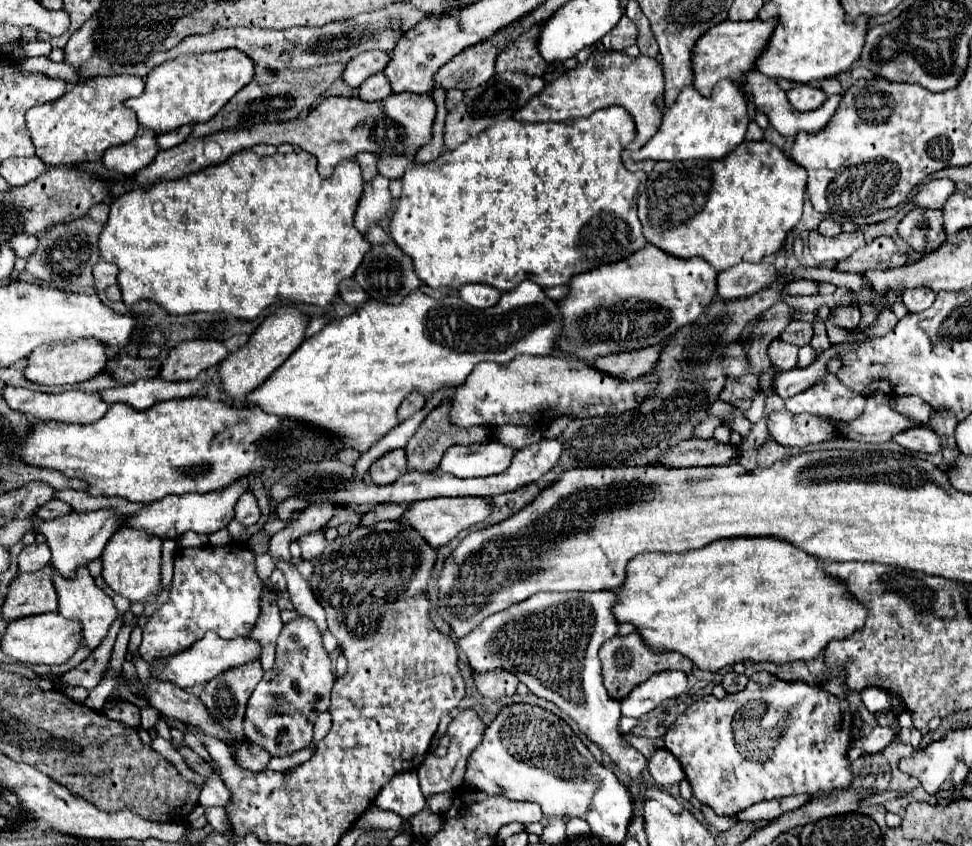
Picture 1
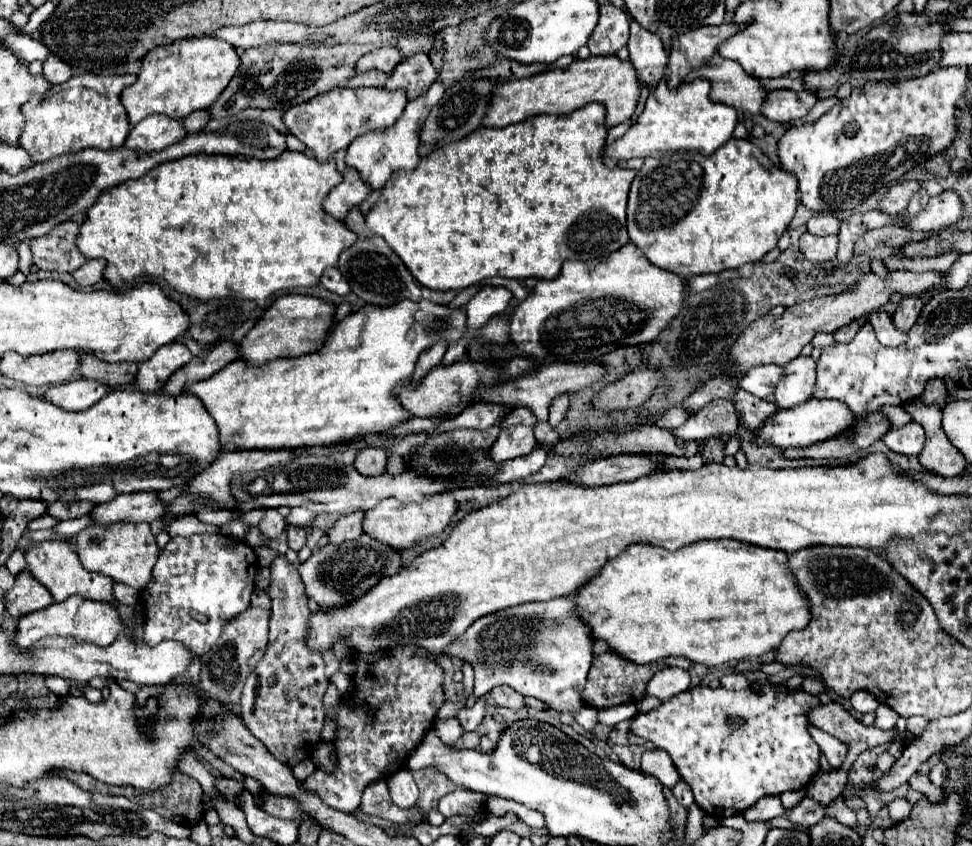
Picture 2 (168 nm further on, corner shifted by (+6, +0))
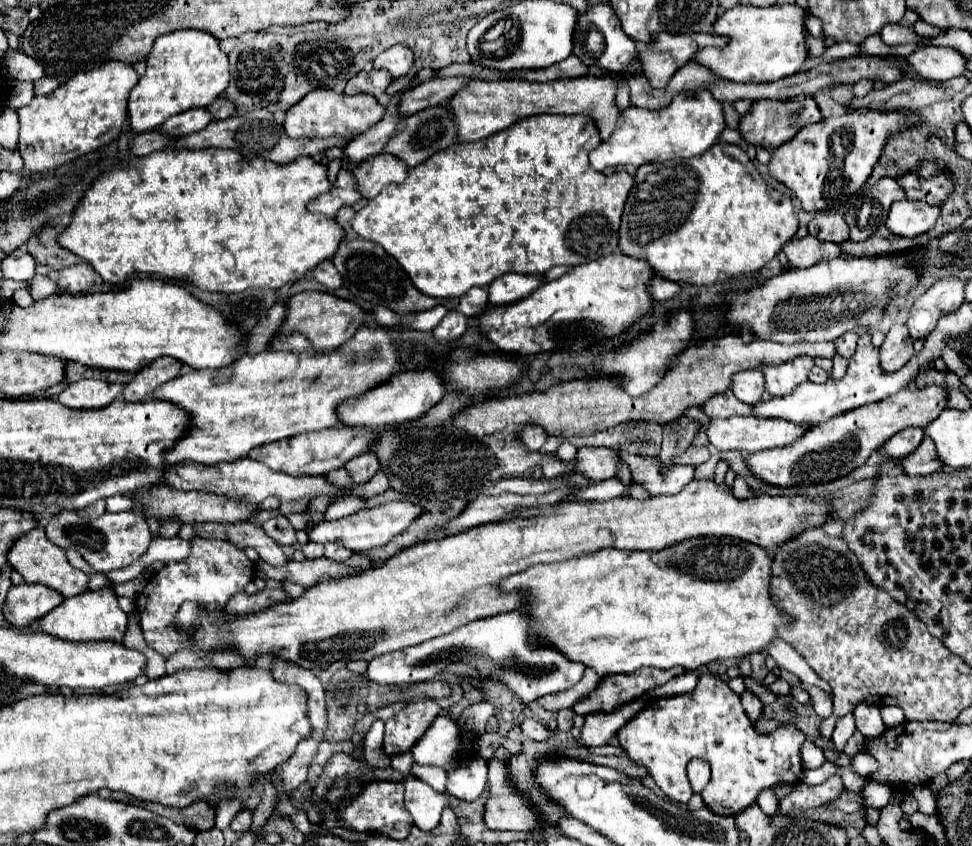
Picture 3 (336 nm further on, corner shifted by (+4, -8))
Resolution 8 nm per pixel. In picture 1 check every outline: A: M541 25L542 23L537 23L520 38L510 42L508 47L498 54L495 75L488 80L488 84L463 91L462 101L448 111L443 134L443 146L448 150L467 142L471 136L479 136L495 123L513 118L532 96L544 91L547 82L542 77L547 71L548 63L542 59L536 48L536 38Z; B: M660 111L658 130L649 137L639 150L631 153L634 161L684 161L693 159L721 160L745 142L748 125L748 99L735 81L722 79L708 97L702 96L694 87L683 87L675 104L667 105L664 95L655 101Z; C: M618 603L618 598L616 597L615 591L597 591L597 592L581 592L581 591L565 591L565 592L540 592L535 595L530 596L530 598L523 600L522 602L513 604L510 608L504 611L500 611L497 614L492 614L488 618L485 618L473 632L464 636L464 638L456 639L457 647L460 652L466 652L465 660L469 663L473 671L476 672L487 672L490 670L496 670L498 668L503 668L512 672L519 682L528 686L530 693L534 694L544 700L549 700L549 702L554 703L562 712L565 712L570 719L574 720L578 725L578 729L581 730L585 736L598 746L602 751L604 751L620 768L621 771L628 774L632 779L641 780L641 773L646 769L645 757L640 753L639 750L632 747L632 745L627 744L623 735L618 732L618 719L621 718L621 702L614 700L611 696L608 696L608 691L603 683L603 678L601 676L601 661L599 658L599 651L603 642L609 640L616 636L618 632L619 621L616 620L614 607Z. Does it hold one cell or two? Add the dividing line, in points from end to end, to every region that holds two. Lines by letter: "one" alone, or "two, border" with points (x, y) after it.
A: two, border (495, 73), (506, 70), (525, 71), (528, 74), (541, 77)
B: one
C: one

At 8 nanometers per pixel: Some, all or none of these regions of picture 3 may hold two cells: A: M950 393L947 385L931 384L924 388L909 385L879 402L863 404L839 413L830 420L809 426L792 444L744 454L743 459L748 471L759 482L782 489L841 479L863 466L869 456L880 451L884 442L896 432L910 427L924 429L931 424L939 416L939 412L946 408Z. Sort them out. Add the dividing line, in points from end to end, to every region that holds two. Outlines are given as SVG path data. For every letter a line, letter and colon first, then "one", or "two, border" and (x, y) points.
A: one

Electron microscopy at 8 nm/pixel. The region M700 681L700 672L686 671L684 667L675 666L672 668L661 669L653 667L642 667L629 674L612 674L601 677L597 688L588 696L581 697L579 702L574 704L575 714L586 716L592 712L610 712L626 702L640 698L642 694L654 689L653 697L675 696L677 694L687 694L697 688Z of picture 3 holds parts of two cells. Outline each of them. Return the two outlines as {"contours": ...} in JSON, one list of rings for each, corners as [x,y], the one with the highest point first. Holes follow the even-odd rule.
{"contours":[[[[680,666],[667,669],[642,667],[629,674],[603,676],[592,693],[574,704],[574,713],[586,716],[592,712],[610,712],[684,673],[686,669]]],[[[686,671],[686,673],[672,678],[669,682],[661,686],[655,686],[653,697],[675,696],[677,694],[687,694],[697,688],[700,681],[700,672]]]]}

